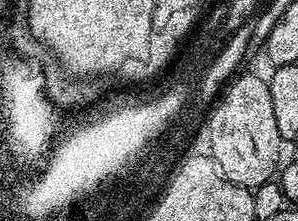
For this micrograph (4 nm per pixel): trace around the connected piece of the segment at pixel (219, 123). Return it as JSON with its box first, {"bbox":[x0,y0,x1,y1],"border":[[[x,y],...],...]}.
{"bbox":[207,75,282,190],"border":[[[263,75],[239,76],[223,89],[222,95],[207,115],[207,151],[225,178],[238,186],[255,190],[277,175],[282,164],[282,141],[278,134],[278,125],[274,122],[267,79]]]}

